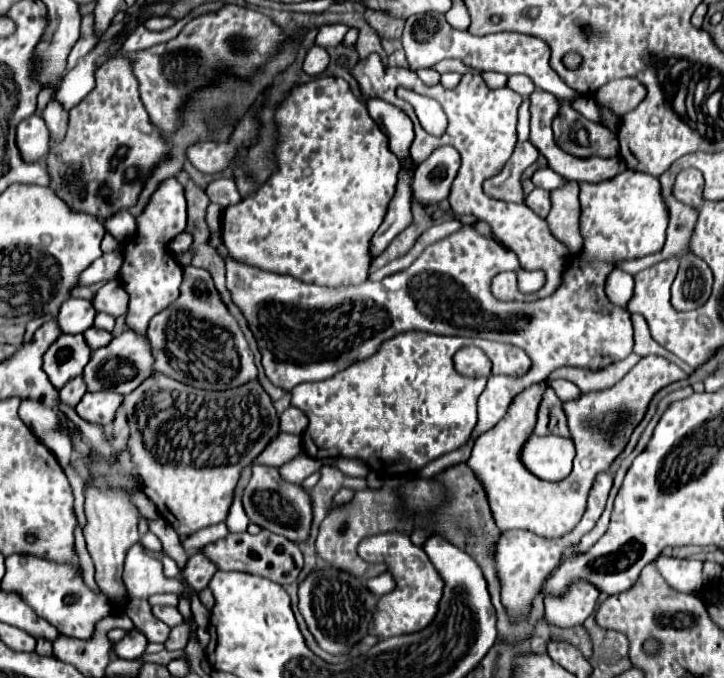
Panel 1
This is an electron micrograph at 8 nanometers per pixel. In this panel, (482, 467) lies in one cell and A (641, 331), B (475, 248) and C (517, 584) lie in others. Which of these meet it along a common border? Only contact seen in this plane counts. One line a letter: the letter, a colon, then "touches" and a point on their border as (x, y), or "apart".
A: touches (660, 355)
B: touches (502, 417)
C: touches (568, 531)

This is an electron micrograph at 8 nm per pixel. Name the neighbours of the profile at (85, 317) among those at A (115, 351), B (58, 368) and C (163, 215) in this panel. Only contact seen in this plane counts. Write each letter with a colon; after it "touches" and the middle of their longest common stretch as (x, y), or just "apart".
A: apart
B: touches (72, 334)
C: apart

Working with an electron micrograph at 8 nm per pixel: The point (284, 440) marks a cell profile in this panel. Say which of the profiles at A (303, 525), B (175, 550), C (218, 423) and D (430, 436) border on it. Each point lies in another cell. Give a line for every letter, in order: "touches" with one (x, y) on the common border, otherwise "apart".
A: touches (268, 465)
B: apart
C: touches (267, 446)
D: touches (301, 443)

